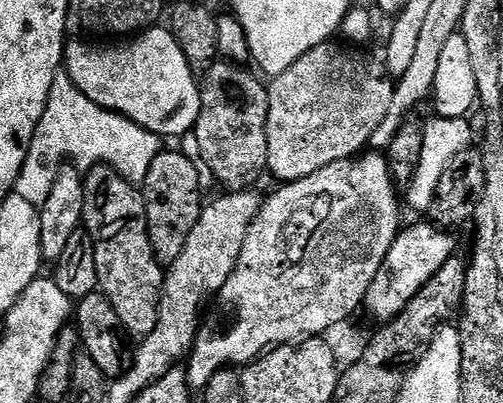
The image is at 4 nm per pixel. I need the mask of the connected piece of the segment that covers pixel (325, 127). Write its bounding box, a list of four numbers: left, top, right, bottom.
[266,41,395,183]

